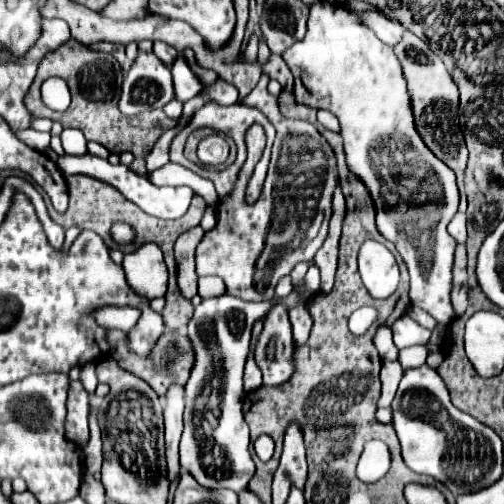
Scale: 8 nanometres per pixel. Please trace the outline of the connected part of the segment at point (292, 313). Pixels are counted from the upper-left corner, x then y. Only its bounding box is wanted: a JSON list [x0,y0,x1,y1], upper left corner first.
[289,304,313,346]

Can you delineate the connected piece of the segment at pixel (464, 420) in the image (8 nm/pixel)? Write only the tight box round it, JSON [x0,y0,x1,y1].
[391,364,503,496]

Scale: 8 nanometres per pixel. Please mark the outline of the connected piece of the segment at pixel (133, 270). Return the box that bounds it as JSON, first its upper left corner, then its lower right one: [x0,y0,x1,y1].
[123,244,167,298]

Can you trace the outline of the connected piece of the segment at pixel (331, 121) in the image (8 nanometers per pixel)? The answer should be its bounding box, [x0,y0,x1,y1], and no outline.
[319,110,341,132]

